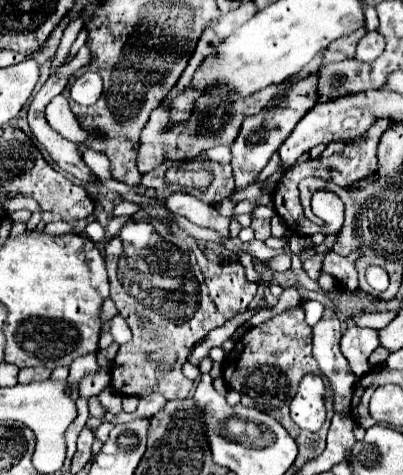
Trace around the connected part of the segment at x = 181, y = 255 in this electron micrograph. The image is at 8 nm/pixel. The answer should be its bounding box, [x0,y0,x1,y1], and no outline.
[106,216,259,400]

